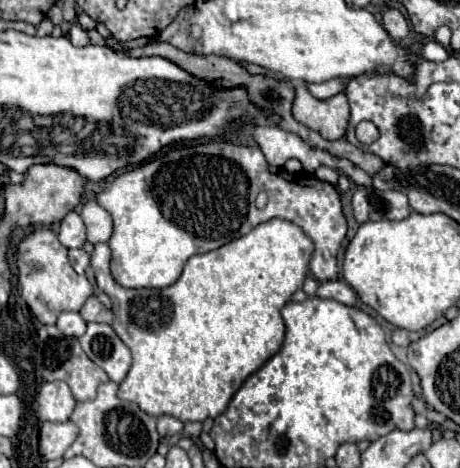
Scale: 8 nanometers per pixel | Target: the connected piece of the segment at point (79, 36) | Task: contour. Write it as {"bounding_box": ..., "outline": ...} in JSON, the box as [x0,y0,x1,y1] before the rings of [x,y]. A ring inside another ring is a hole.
{"bounding_box":[69,25,89,47],"outline":[[[73,25],[71,27],[71,31],[69,31],[69,39],[71,39],[71,43],[75,45],[75,47],[85,47],[85,45],[89,45],[89,37],[87,37],[87,31],[81,27],[81,25]]]}

